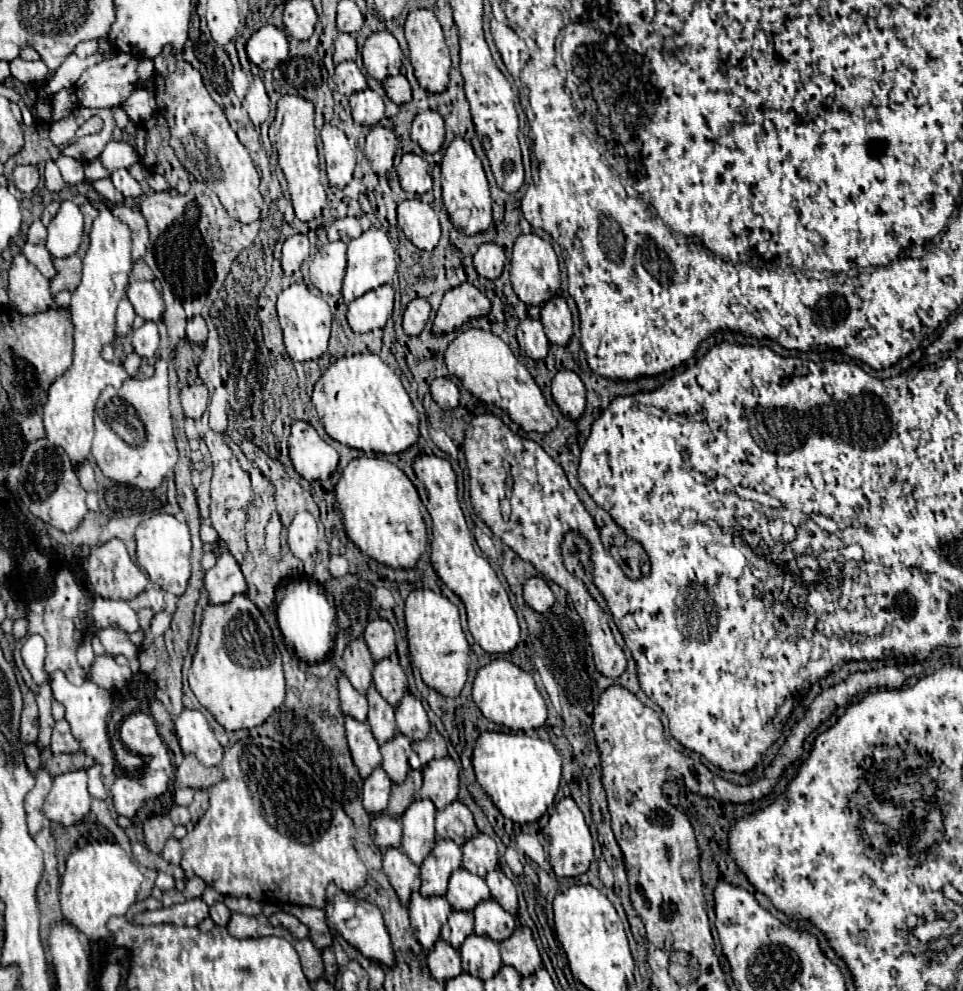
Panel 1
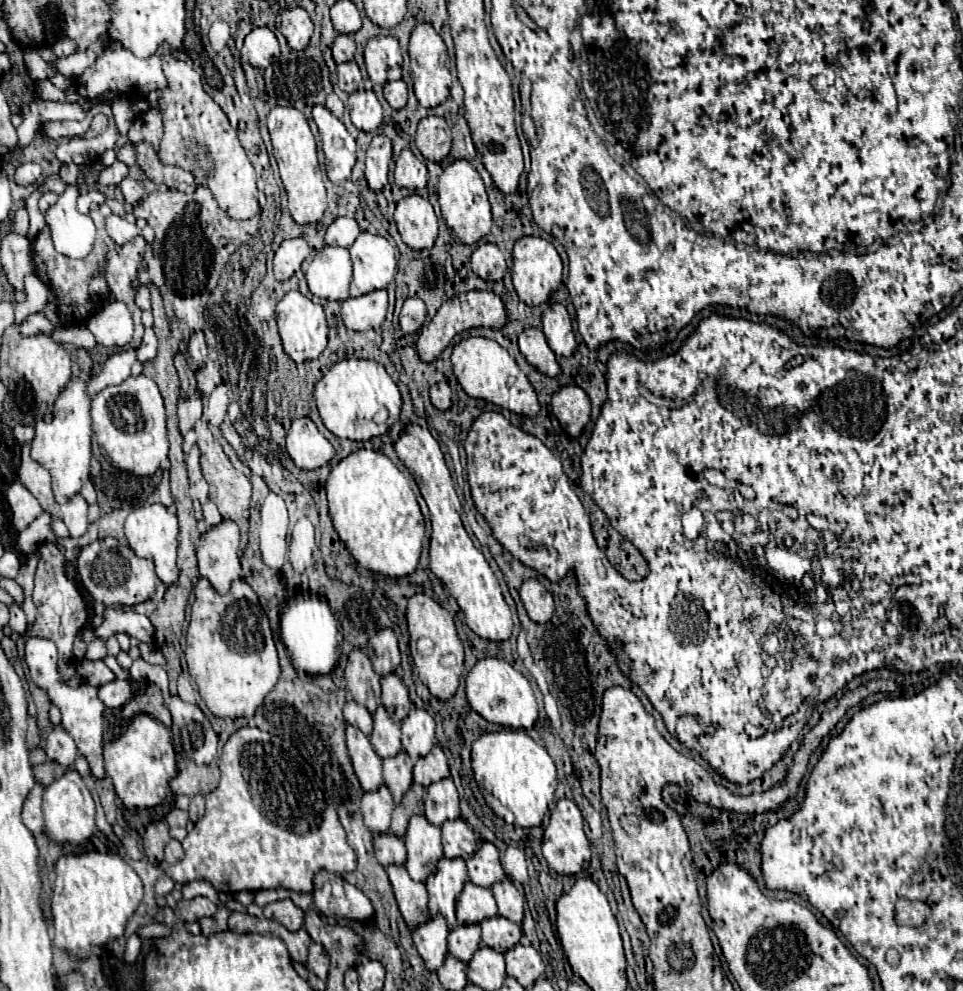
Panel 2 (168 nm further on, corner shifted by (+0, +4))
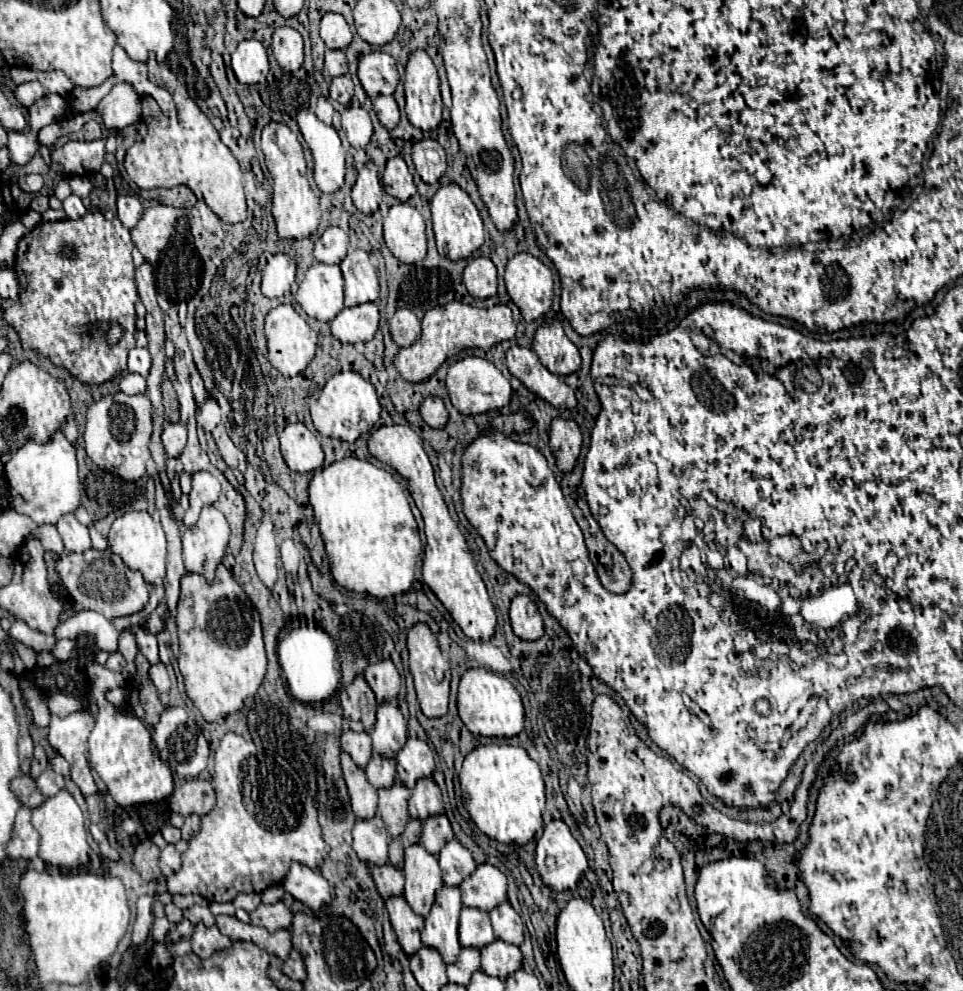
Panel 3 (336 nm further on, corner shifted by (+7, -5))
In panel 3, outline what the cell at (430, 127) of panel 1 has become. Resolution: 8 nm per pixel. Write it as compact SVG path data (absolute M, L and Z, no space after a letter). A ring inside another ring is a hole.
M421 140L413 146L413 164L425 184L435 184L445 174L445 152L435 140Z

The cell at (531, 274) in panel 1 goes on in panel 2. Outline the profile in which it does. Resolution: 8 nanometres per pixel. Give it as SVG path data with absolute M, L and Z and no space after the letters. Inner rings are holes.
M522 237L514 243L514 265L512 265L512 281L518 291L518 297L526 305L540 305L550 299L550 295L562 283L562 261L554 245L540 237Z

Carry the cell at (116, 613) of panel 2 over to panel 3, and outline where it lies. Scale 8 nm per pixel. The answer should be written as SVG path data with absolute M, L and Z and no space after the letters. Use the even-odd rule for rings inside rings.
M139 632L135 636L139 650L143 652L143 656L149 660L149 664L159 664L159 648L157 648L157 638L153 634L147 632Z

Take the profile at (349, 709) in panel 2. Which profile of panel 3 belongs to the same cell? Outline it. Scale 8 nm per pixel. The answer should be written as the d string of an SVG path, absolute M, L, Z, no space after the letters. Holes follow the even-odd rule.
M345 730L341 734L341 748L353 758L353 762L357 762L357 766L361 766L361 770L365 770L373 750L371 750L371 738L367 732L351 732Z

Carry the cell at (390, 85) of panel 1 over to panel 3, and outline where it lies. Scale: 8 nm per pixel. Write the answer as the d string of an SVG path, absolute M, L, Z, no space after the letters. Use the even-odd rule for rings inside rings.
M379 96L373 100L373 110L387 130L393 130L399 124L399 108L393 96Z

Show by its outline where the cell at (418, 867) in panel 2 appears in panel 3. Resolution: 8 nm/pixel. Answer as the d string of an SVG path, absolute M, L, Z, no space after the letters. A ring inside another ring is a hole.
M413 844L405 850L405 900L419 916L427 916L437 890L443 886L441 868L437 856L429 854L421 844Z

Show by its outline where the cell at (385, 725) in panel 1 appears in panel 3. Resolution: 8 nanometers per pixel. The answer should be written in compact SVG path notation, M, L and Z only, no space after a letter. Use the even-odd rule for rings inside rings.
M373 754L371 762L365 768L365 774L375 790L391 788L395 784L395 760L385 760L379 754Z

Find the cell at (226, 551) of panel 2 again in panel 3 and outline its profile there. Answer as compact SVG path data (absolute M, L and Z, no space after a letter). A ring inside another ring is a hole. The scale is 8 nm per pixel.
M203 506L197 524L183 528L183 562L187 572L199 572L213 582L215 568L225 558L229 542L229 526L215 506Z

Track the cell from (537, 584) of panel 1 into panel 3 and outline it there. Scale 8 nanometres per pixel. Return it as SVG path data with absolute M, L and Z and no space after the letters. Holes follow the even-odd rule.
M515 596L509 608L509 618L511 618L511 628L515 636L521 640L533 642L539 640L543 634L543 620L539 616L539 610L535 602L529 596Z

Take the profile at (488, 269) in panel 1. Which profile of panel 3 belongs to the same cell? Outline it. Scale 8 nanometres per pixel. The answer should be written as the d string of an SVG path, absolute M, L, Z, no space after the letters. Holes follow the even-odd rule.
M477 256L469 260L463 272L463 282L467 286L467 292L473 298L485 300L489 296L495 296L497 294L497 268L489 258Z

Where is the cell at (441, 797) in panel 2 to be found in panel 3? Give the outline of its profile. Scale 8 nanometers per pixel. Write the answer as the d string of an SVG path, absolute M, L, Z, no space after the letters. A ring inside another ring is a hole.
M445 814L427 818L423 822L421 844L425 846L425 850L429 850L429 854L437 856L441 852L441 846L445 846L445 842L449 842L449 840L453 840L453 830L451 830L451 824Z

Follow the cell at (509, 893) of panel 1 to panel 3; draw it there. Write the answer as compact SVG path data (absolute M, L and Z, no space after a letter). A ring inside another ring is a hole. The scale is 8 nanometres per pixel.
M503 902L501 906L493 908L489 912L489 916L491 916L491 924L493 924L497 938L501 938L503 942L515 944L515 946L523 944L525 926L523 926L521 916L513 910L513 906L509 902Z

